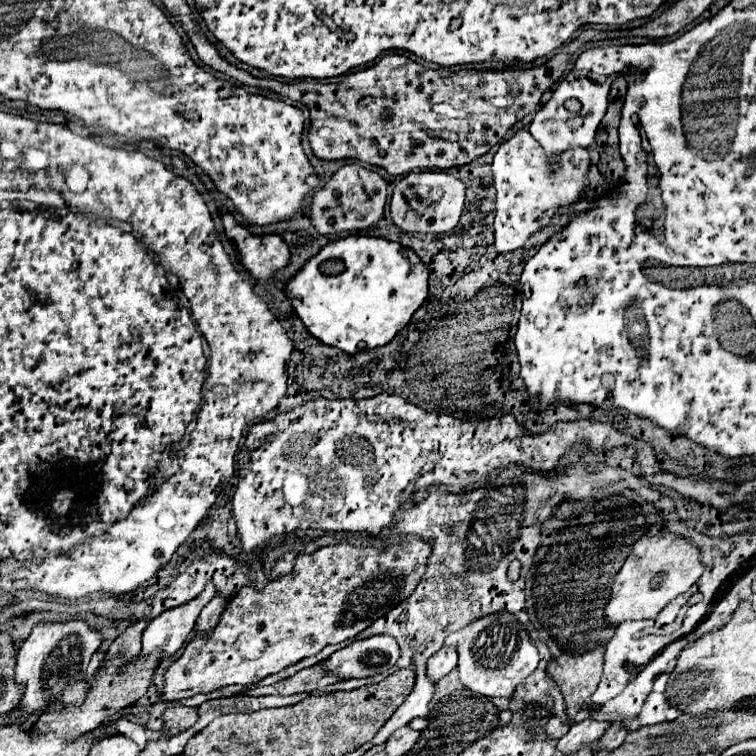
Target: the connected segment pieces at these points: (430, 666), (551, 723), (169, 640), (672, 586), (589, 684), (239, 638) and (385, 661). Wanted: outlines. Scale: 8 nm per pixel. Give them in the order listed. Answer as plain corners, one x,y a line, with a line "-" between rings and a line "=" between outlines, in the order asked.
441,648
427,662
427,678
431,682
439,682
453,668
457,668
457,652
455,652
455,648
=
549,716
549,718
545,720
545,734
547,734
547,740
559,740
559,738
569,730
569,726
571,726
571,724
565,724
565,722
561,722
559,718
=
209,584
203,594
193,598
191,602
171,608
151,620
143,632
143,648
139,658
149,656
153,650
161,650
161,660
175,654
187,636
193,630
193,624
203,610
203,606
215,596
215,588
=
671,532
643,536
627,556
623,568
617,572
611,598
605,604
605,620
613,626
627,620
653,620
671,598
687,592
703,574
699,550
=
605,648
591,650
587,656
561,654
549,662
547,674
555,680
563,694
569,720
573,720
585,700
595,692
603,670
603,652
=
409,536
405,542
393,544
385,550
337,544
325,546
311,556
295,558
295,568
291,574
269,582
263,592
255,592
251,586
243,586
225,606
215,630
207,636
189,640
181,658
165,670
165,684
159,698
163,702
177,702
181,698
189,698
199,692
207,694
229,684
255,684
261,678
299,662
301,658
317,654
327,644
339,644
343,640
355,638
371,622
411,596
425,572
429,554
431,546
423,538
=
371,636
355,640
323,660
325,672
335,672
341,680
369,678
389,672
399,658
399,646
391,636

